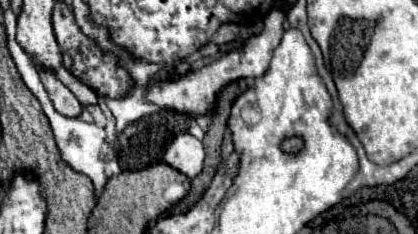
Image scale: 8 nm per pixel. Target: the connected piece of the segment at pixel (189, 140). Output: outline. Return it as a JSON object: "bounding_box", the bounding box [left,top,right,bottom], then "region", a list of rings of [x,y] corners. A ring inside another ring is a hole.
{"bounding_box":[163,134,203,180],"region":[[[179,134],[163,154],[163,162],[185,174],[189,180],[201,172],[203,158],[203,144],[191,134]]]}

